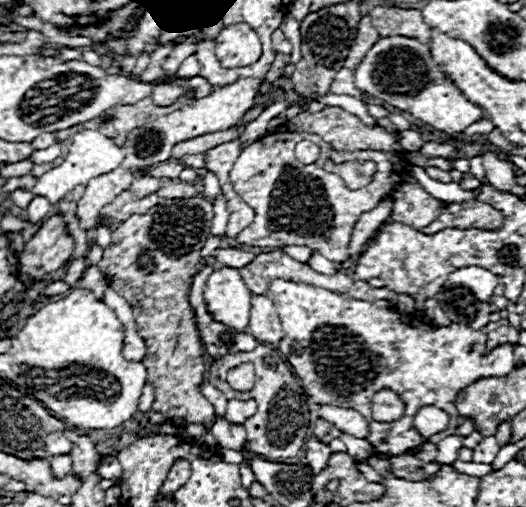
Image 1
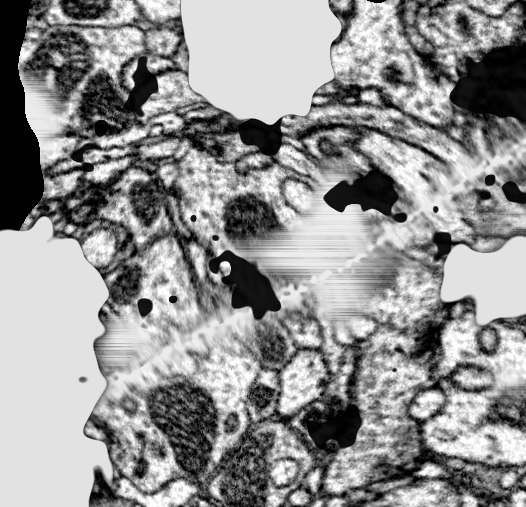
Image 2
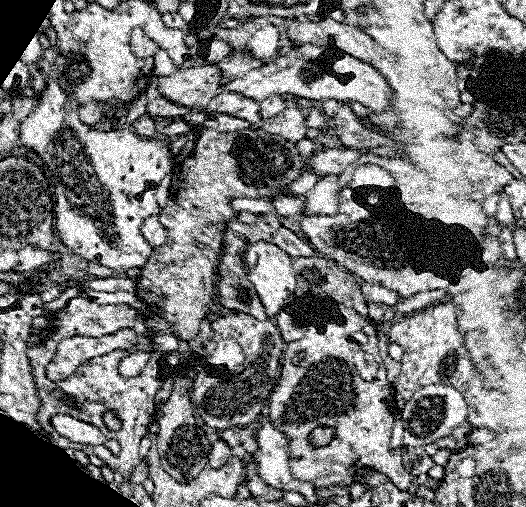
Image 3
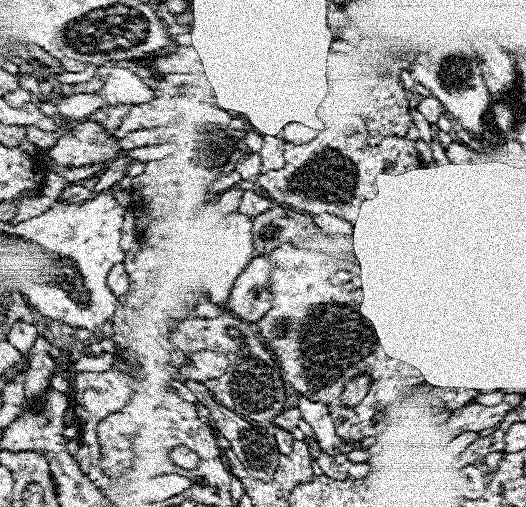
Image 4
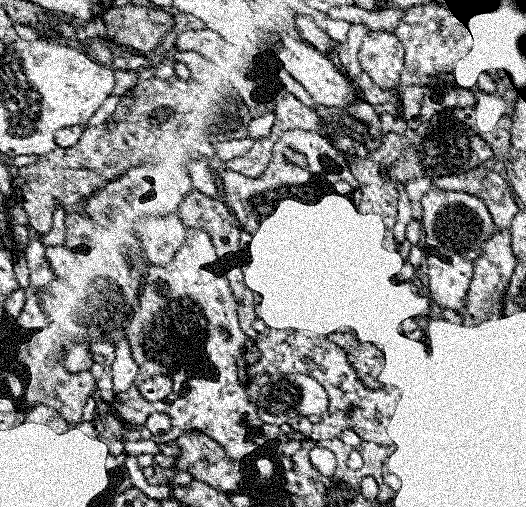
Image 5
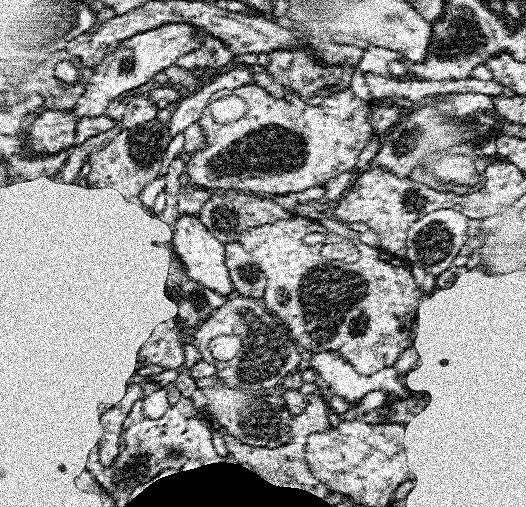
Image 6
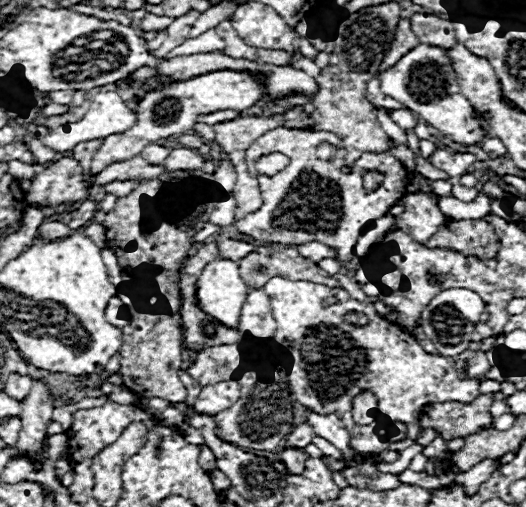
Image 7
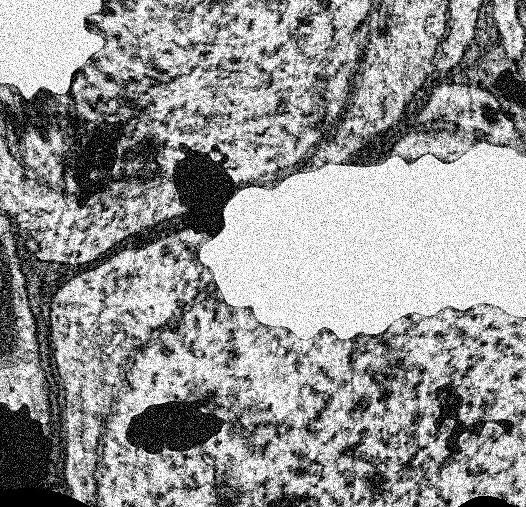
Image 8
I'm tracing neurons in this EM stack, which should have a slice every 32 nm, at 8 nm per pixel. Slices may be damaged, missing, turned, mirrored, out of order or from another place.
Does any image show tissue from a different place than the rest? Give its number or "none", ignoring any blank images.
8

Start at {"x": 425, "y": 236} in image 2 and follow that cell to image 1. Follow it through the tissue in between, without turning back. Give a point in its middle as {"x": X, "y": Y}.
{"x": 142, "y": 187}

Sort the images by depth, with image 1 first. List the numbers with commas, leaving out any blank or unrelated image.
1, 5, 7, 4, 3, 6, 2

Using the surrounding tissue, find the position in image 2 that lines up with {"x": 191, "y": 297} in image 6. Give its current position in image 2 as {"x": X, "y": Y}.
{"x": 319, "y": 415}

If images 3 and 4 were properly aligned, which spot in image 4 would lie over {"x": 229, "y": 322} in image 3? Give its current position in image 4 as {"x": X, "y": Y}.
{"x": 185, "y": 334}

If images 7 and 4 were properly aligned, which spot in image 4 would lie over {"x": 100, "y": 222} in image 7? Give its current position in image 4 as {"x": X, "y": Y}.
{"x": 128, "y": 184}

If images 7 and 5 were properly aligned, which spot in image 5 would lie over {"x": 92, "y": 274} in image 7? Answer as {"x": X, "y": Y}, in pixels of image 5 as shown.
{"x": 84, "y": 102}

